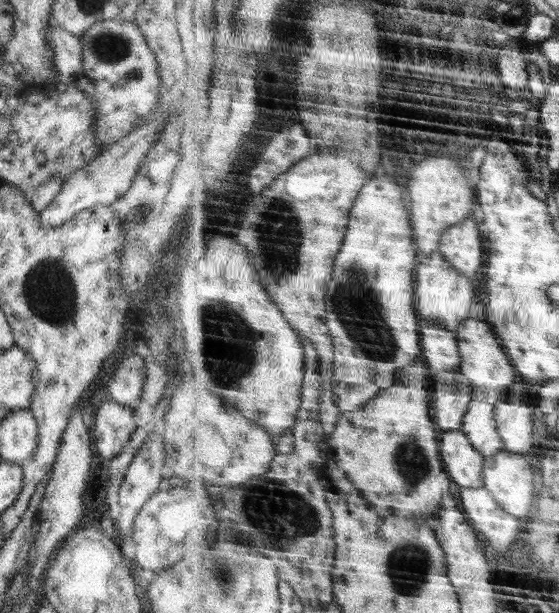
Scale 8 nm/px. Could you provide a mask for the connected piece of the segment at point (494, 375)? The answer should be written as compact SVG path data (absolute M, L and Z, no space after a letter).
M473 317L462 324L458 334L458 346L461 348L462 360L464 360L462 370L465 376L474 380L478 388L498 388L498 392L506 392L506 388L514 388L518 376L510 362L510 355L495 333L494 324L480 322L480 317Z

